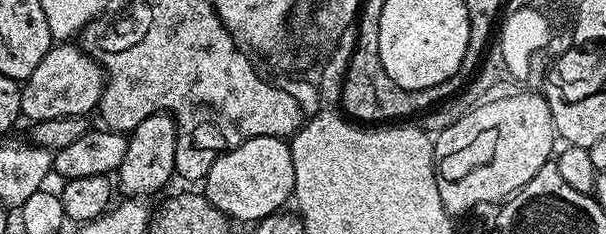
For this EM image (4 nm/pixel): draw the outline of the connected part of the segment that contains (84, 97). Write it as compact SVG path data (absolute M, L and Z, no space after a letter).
M68 41L57 42L38 61L38 69L23 80L20 88L20 113L26 120L36 123L50 121L54 117L88 117L99 108L104 92L104 70L79 46Z

